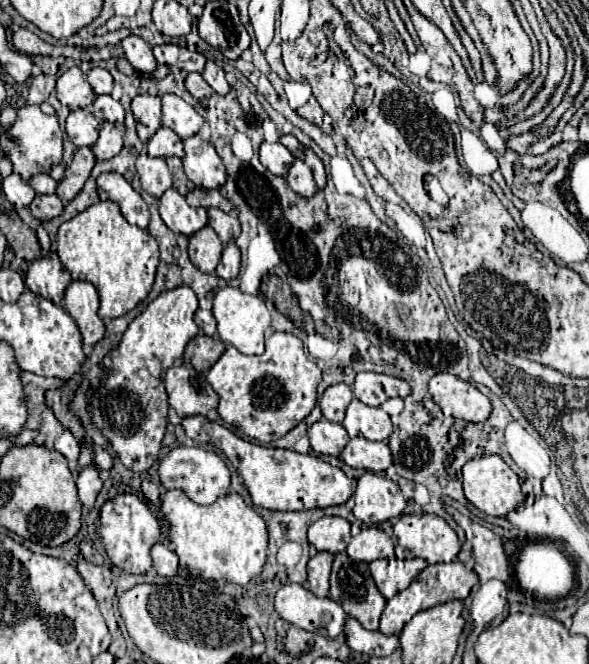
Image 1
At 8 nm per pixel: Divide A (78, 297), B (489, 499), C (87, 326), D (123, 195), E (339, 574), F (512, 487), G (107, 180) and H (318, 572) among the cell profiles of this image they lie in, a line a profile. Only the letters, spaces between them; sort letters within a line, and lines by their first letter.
A C
B F
D G
E
H

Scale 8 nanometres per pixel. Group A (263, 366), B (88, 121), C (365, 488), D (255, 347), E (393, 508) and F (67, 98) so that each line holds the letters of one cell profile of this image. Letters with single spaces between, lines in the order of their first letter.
A
B
C E
D
F

